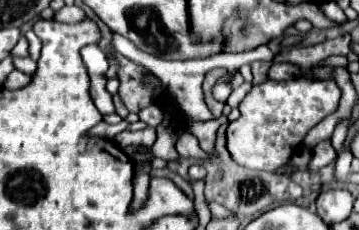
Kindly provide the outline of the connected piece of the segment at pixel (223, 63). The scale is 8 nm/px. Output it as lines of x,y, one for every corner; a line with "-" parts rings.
113,34
111,46
113,46
119,54
127,56
127,58
133,60
135,64
139,64
139,66
147,68
151,74
155,74
155,76
163,82
163,90
173,98
173,102
177,104
177,108
179,108
185,116
189,116
191,120
213,120
213,114
211,114
211,110
209,110
207,104
205,104
203,88
201,88
203,78
205,78
205,74
207,74
209,70
213,70
213,68
225,68
225,70
229,70
229,72
237,72
243,64
251,64
251,62
255,62
255,60
271,60
273,56
276,56
276,54
273,54
273,52
269,50
269,46
259,46
259,48
255,48
255,50
241,52
241,54
215,54
215,56
199,58
199,60
169,62
169,60
165,60
165,58
157,58
157,56
151,56
151,54
139,50
139,48
135,48
135,44
133,44
131,40
127,40
127,38
119,36
119,34

